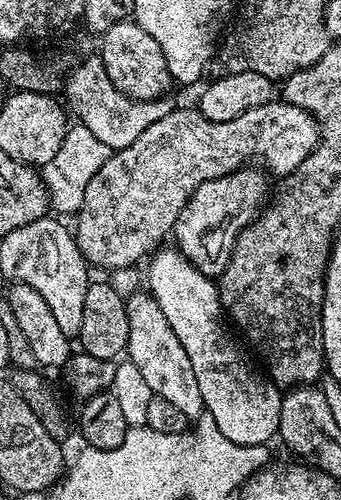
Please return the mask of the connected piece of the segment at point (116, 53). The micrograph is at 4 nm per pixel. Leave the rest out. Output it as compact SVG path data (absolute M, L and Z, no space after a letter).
M129 18L110 26L110 30L102 33L104 40L98 48L98 54L104 63L106 74L110 82L122 94L131 100L162 100L169 95L168 91L174 88L174 81L170 74L170 66L166 66L166 54L162 54L162 46L142 30L142 26L135 19Z

